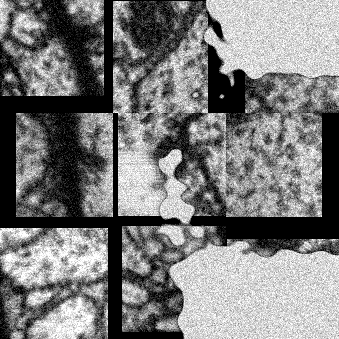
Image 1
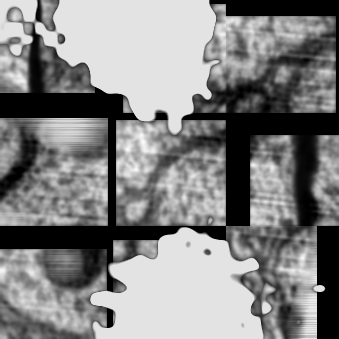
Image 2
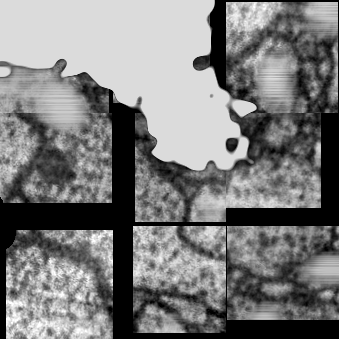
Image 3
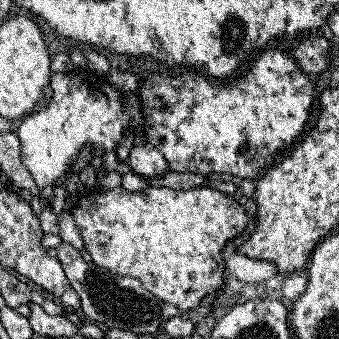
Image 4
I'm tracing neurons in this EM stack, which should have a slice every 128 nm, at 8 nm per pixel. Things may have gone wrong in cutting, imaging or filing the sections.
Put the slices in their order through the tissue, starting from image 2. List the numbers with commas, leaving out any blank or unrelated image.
2, 4, 1, 3

